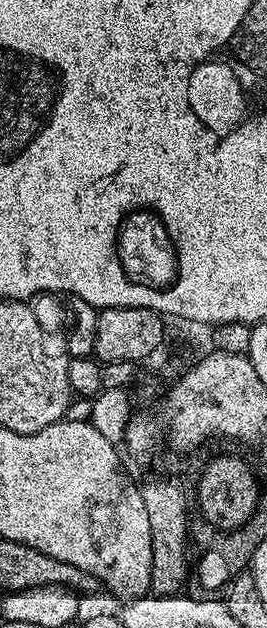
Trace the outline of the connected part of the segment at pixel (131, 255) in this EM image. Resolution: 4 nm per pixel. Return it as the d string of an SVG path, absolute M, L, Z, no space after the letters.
M135 204L135 208L127 208L123 216L115 216L114 220L117 222L115 264L119 264L119 272L123 272L123 284L147 288L147 292L171 292L171 288L183 280L183 260L179 260L179 244L175 244L163 212L151 208L151 204Z

